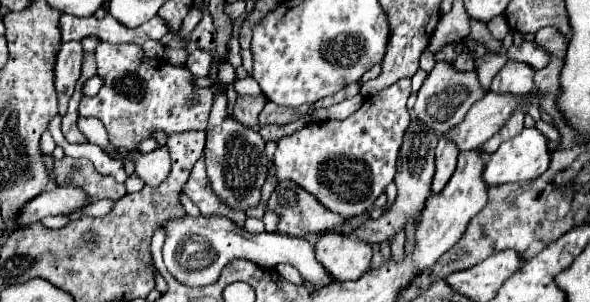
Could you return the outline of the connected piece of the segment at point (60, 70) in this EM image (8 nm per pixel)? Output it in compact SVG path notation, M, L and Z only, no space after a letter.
M64 42L60 46L60 52L56 54L56 66L54 66L54 86L58 92L58 108L64 116L68 100L74 92L74 84L80 76L82 66L82 46L80 42Z

